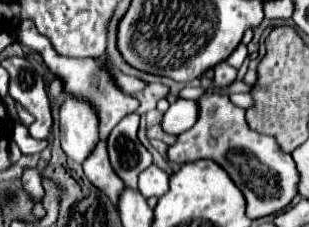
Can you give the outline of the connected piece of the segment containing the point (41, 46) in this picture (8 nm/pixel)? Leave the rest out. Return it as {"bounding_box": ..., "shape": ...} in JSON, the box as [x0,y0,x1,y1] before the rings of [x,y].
{"bounding_box":[17,22,139,140],"shape":[[[23,22],[19,26],[17,38],[19,38],[21,44],[25,44],[31,50],[41,54],[49,72],[63,82],[65,94],[69,94],[73,98],[85,98],[85,102],[89,102],[93,106],[93,110],[97,112],[97,118],[99,118],[99,138],[101,140],[107,140],[109,132],[119,124],[121,118],[125,118],[129,112],[135,112],[139,108],[139,100],[131,94],[125,94],[115,84],[115,78],[111,76],[109,58],[67,58],[67,56],[61,56],[61,54],[55,52],[51,40],[47,36],[41,36],[31,22]]]}

